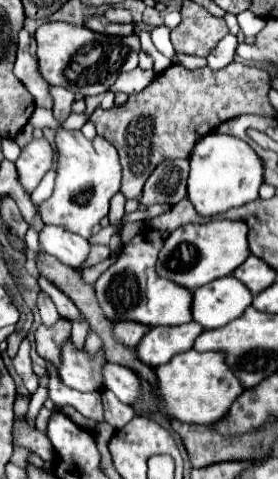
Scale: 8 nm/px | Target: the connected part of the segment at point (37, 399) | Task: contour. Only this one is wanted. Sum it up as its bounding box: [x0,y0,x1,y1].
[26,387,48,423]

